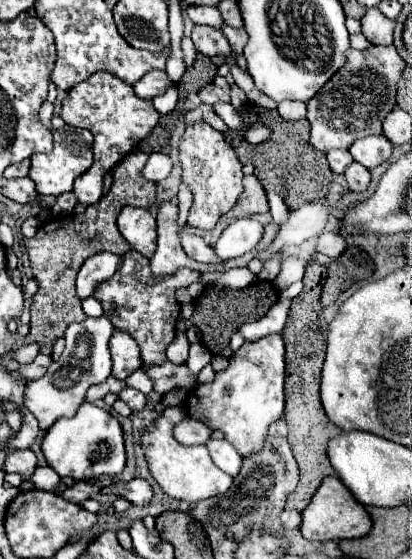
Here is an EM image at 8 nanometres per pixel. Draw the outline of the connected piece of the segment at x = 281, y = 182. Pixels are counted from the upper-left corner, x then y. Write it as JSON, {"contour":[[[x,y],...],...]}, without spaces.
{"contour":[[[245,103],[239,109],[243,121],[247,125],[263,123],[271,129],[271,137],[265,143],[251,145],[251,143],[241,143],[235,147],[237,157],[241,163],[249,163],[249,157],[255,167],[255,177],[261,181],[261,185],[267,191],[275,191],[285,199],[285,205],[303,205],[309,199],[323,199],[327,195],[327,185],[333,181],[333,173],[327,165],[325,153],[319,153],[311,143],[309,143],[309,121],[299,119],[299,121],[285,121],[275,109],[263,109],[253,103]]]}

